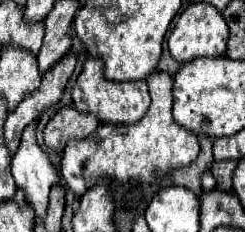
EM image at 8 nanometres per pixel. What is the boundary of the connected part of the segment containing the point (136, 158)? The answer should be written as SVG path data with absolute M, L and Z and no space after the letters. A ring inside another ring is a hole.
M153 72L147 76L151 106L145 116L135 124L101 124L91 138L73 138L61 160L61 176L65 184L77 194L85 194L87 188L101 178L113 178L119 182L141 180L153 182L159 172L171 172L179 166L191 164L199 154L199 140L173 120L171 114L171 88L173 78L169 72Z

